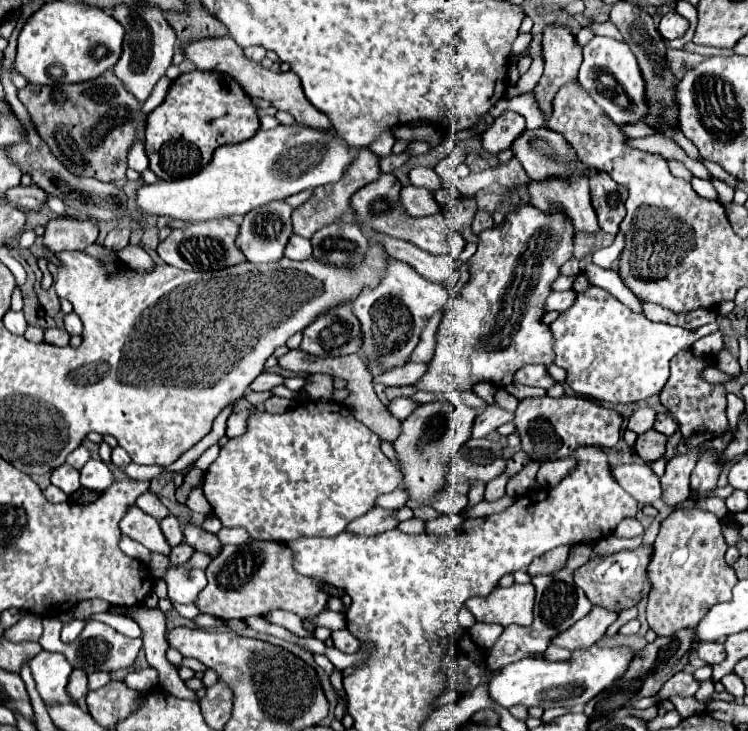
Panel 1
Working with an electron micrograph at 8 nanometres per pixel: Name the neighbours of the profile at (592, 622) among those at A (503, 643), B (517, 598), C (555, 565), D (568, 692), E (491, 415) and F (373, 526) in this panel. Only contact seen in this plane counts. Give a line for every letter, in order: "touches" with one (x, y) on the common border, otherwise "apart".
A: touches (571, 625)
B: apart
C: apart
D: touches (583, 647)
E: apart
F: apart

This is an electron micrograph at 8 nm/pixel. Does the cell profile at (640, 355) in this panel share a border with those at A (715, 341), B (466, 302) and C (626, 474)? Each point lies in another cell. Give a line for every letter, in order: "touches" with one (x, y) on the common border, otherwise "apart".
A: touches (702, 337)
B: touches (554, 343)
C: apart

